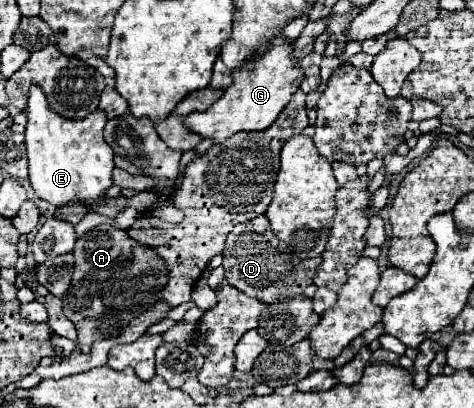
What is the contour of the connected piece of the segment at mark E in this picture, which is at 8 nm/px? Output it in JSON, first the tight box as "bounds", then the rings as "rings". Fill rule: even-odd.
{"bounds":[25,88,114,206],"rings":[[[30,88],[28,100],[28,126],[25,129],[26,156],[30,170],[30,186],[38,198],[54,206],[68,204],[98,204],[112,186],[114,154],[106,144],[102,132],[106,114],[96,110],[84,120],[66,120],[48,108],[48,100],[40,88]]]}

